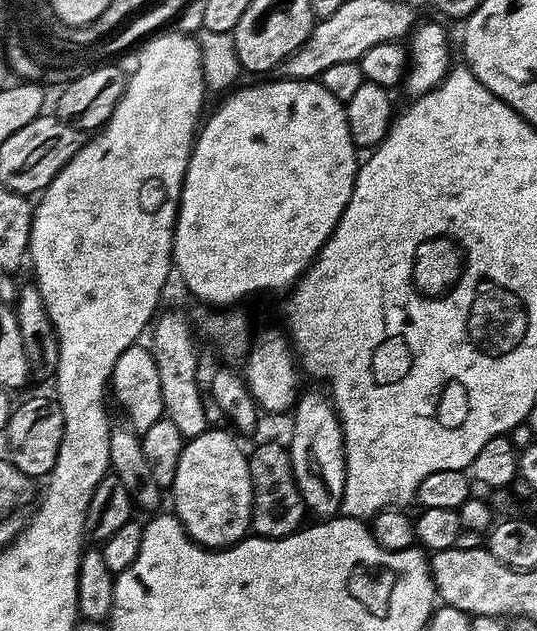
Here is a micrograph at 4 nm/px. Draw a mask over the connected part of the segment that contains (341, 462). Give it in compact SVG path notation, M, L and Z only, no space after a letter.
M309 390L306 394L304 391L298 397L291 411L293 439L287 442L287 449L306 511L310 515L318 514L318 519L328 520L340 511L345 491L345 433L341 431L337 407L330 395L321 390Z

